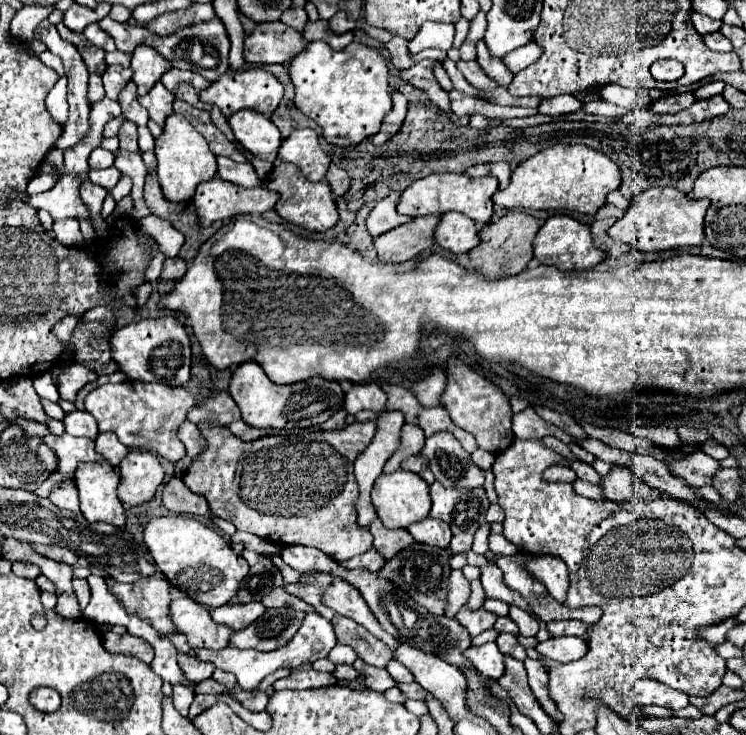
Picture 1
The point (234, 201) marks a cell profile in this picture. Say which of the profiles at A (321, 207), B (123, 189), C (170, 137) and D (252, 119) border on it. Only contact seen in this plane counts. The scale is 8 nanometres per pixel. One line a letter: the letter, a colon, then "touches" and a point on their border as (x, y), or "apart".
A: touches (272, 190)
B: apart
C: touches (199, 184)
D: apart

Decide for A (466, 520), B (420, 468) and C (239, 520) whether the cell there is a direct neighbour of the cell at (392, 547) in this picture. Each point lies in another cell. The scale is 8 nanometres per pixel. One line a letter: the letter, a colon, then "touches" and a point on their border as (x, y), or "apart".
A: apart
B: apart
C: touches (371, 534)

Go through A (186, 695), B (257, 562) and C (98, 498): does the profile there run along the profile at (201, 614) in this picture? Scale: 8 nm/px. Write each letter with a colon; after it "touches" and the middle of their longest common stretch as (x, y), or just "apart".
A: apart
B: apart
C: apart

